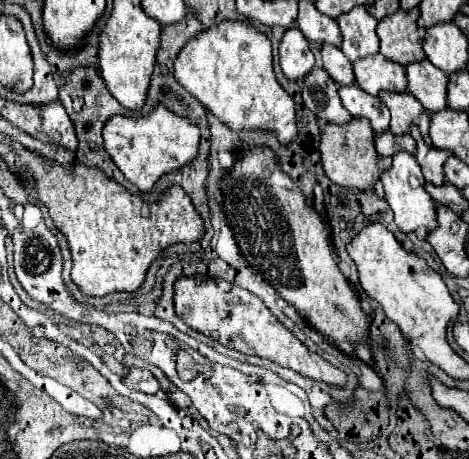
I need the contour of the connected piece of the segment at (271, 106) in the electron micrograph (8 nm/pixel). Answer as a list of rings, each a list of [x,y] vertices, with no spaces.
[[[225,19],[225,21],[219,21],[217,25],[213,25],[211,29],[199,31],[177,53],[175,79],[181,87],[185,87],[189,93],[193,93],[193,97],[197,97],[211,113],[215,113],[233,131],[267,129],[267,131],[275,131],[279,141],[283,141],[283,143],[297,137],[295,101],[289,97],[289,93],[285,93],[285,89],[275,79],[273,61],[271,61],[271,41],[267,39],[265,33],[257,31],[251,23]]]

